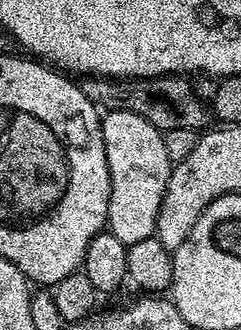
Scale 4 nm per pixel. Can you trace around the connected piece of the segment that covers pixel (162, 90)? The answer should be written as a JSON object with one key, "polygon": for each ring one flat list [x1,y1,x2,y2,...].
{"polygon":[[162,75,161,77,153,77,152,79,104,79,102,77,83,77,78,80,78,84,81,89,81,93,85,93,85,97,89,97,89,101,93,101,93,105,99,108,100,112,124,111,125,113,137,113,137,117,145,117,145,121,149,121,157,128,157,130,162,132,167,132,171,129,191,129,199,133,208,126,206,123,209,121,212,122,213,119,213,115,209,110,208,104,201,97,197,97,192,80,182,75]]}

